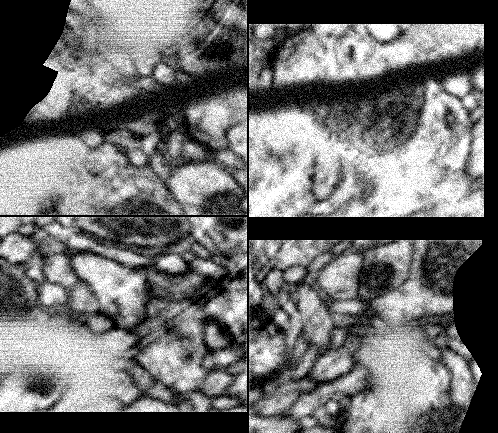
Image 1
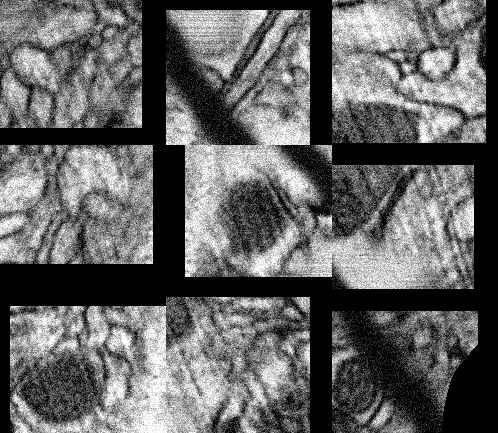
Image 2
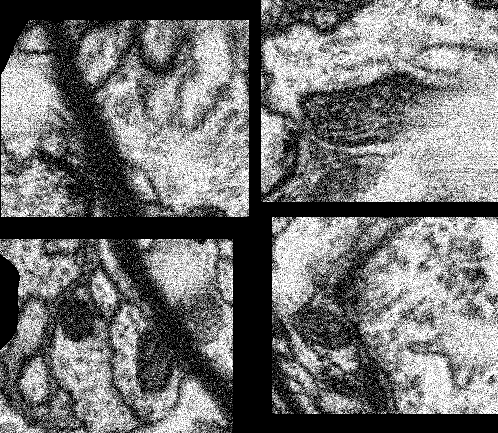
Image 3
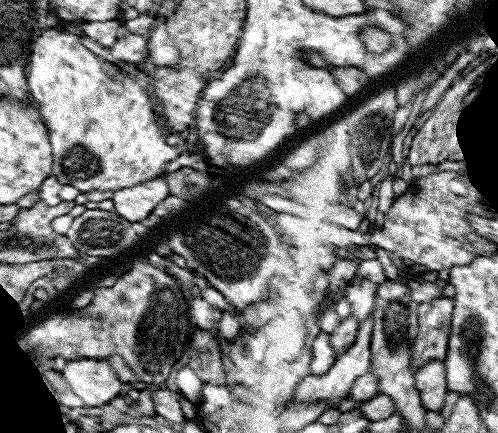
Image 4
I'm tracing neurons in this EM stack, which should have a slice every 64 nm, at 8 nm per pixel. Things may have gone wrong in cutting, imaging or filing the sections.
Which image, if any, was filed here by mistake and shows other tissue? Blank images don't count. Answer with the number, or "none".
3

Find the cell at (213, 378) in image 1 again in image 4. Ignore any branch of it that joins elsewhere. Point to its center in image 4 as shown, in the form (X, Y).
(322, 355)

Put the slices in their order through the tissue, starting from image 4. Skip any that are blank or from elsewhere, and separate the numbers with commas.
4, 2, 1

